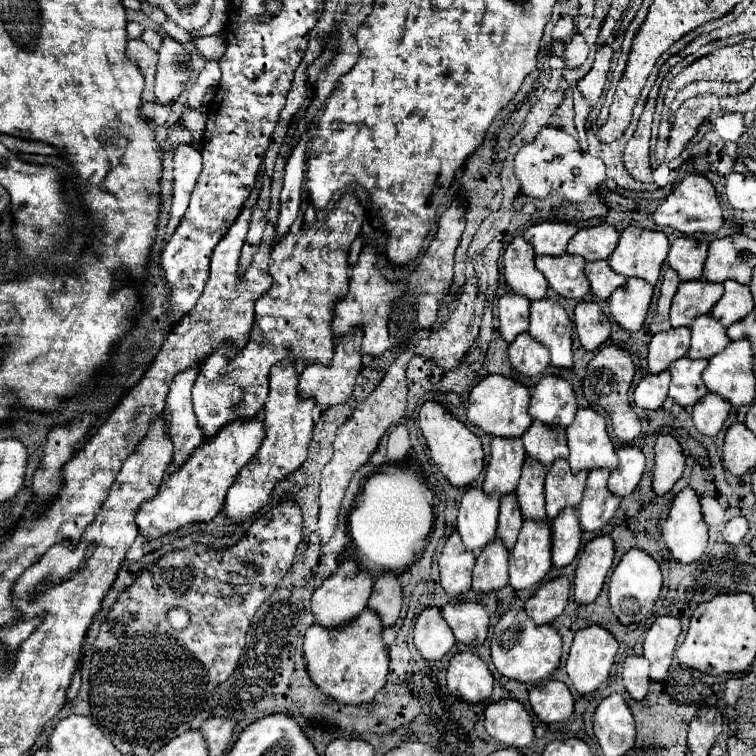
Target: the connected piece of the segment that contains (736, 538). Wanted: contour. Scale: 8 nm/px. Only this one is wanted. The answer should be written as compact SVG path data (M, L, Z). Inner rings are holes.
M734 517L724 527L724 541L730 545L736 545L744 539L746 533L748 533L748 521L744 517Z

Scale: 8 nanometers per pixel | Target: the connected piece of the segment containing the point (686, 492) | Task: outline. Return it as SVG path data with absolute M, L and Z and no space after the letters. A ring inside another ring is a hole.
M692 487L682 489L674 497L662 535L672 557L680 563L694 563L704 553L708 543L708 525L704 523L700 499Z

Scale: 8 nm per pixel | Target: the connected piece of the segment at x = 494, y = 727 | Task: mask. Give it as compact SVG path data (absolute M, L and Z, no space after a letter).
M500 699L484 709L484 727L490 737L506 747L528 747L534 739L534 729L528 711L516 699Z

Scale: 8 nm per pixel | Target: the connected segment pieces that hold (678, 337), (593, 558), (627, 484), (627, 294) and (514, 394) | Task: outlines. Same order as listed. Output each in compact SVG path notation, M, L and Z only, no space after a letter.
M676 327L666 333L656 333L648 347L648 369L650 373L662 373L668 365L684 357L690 349L690 329Z
M598 535L590 539L580 553L576 579L574 579L574 599L576 603L592 603L606 581L606 575L614 561L614 541L610 535Z
M620 447L618 457L620 465L610 473L608 489L618 497L626 497L636 489L644 473L644 455L638 447Z
M638 277L628 279L626 285L618 287L608 299L614 321L626 331L640 331L650 309L652 293L654 293L652 285L646 283L644 279Z
M488 375L472 387L468 401L468 421L494 437L522 437L522 433L532 425L532 417L528 415L530 391L516 379L504 375Z

